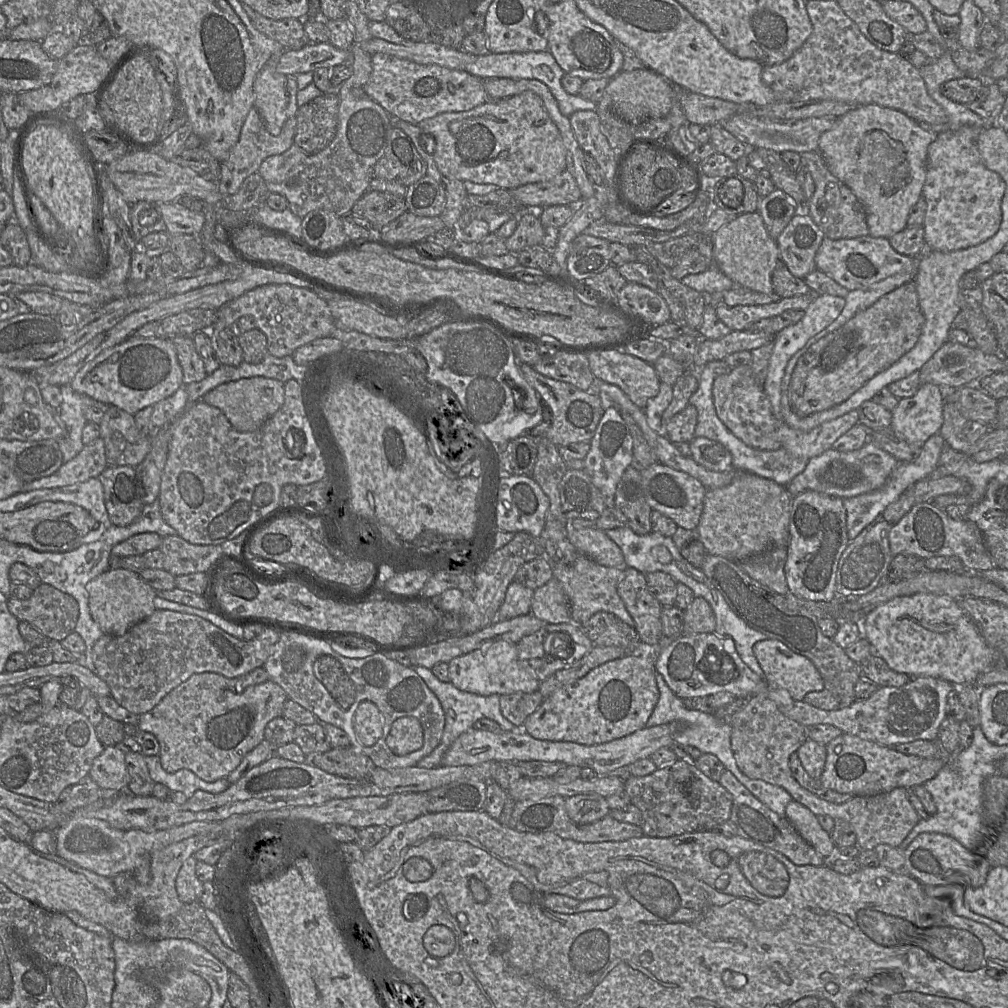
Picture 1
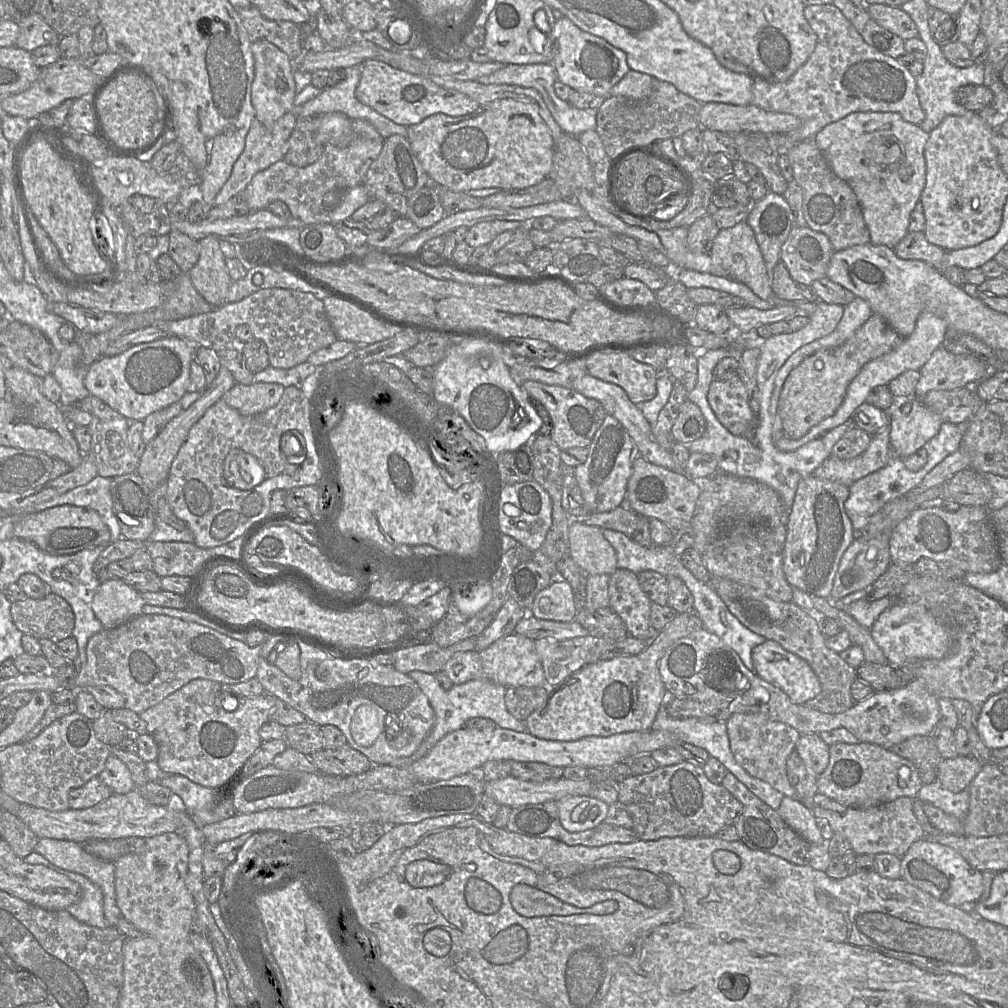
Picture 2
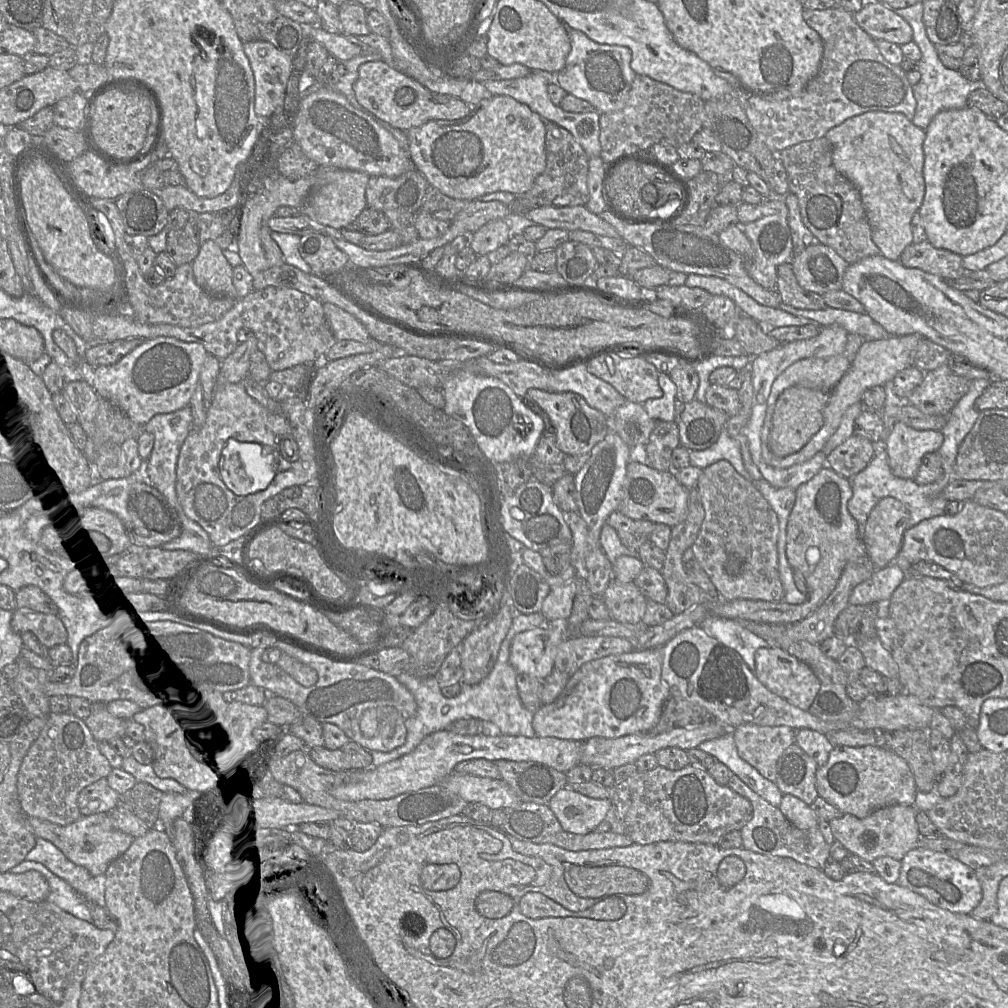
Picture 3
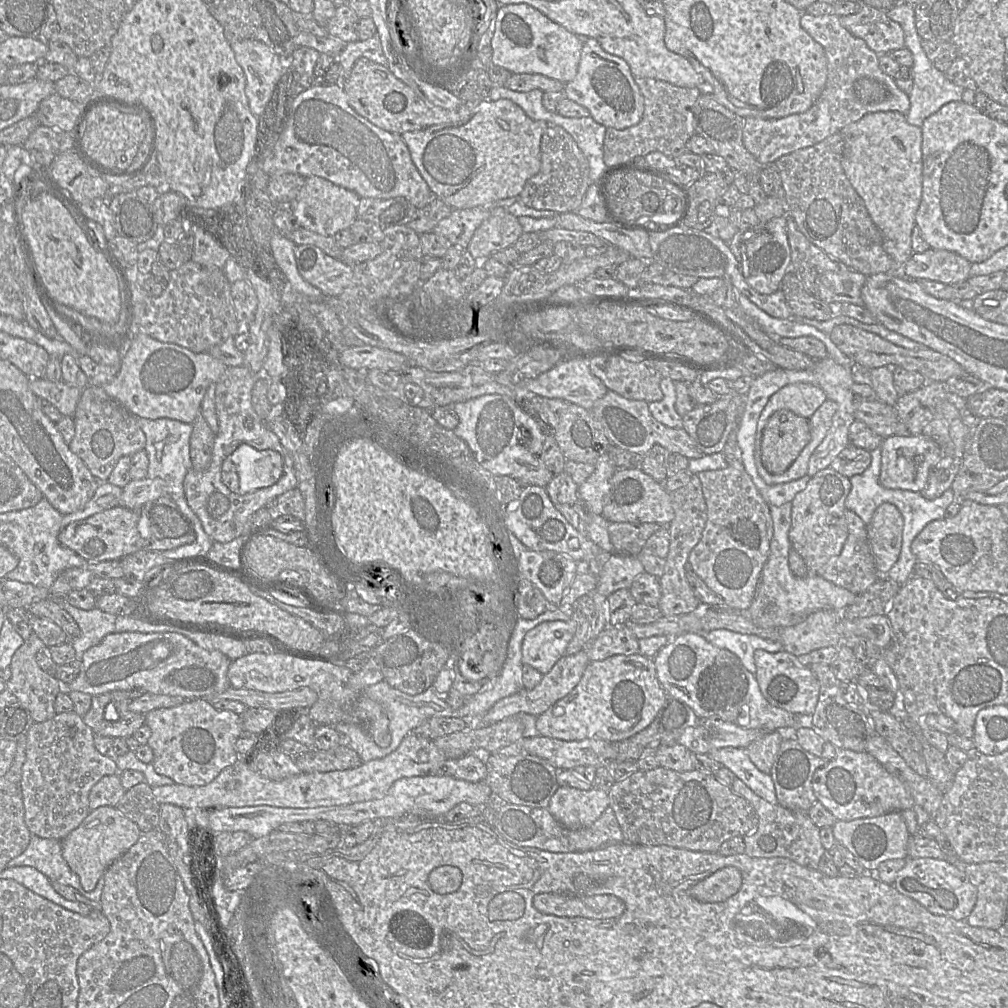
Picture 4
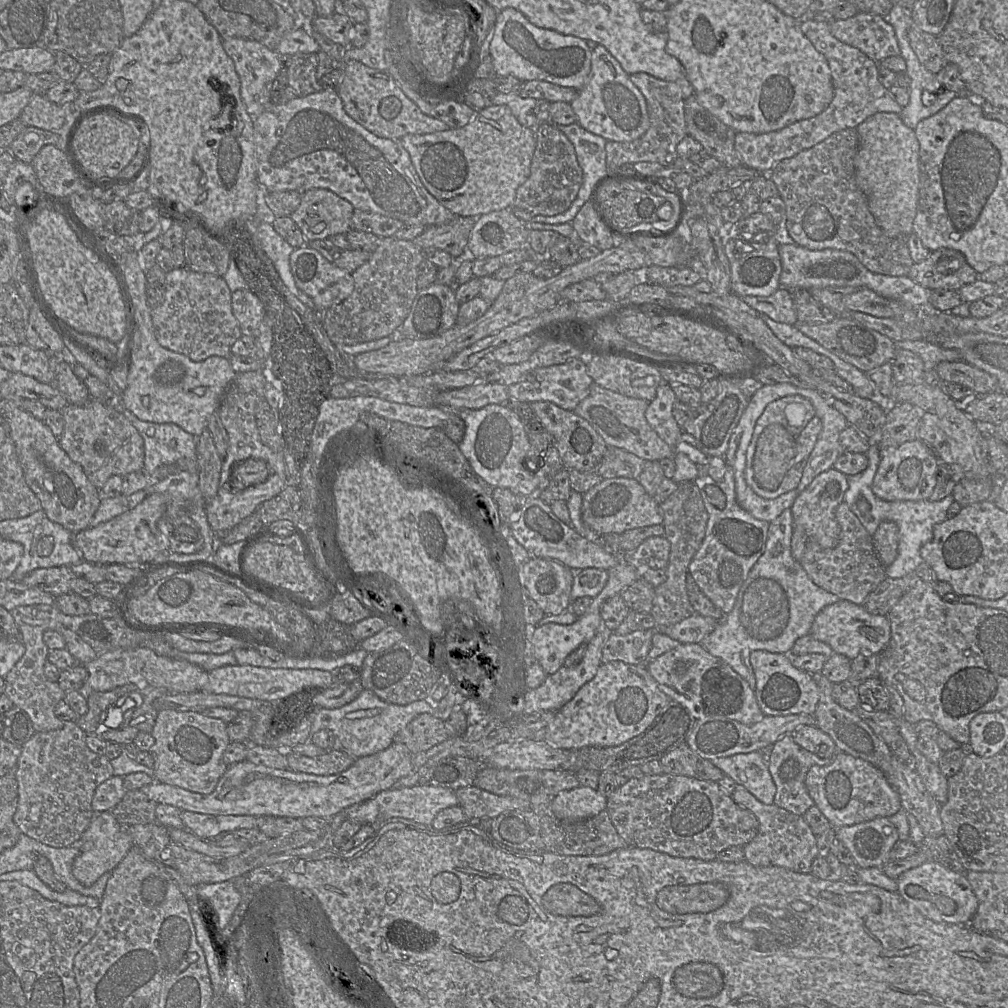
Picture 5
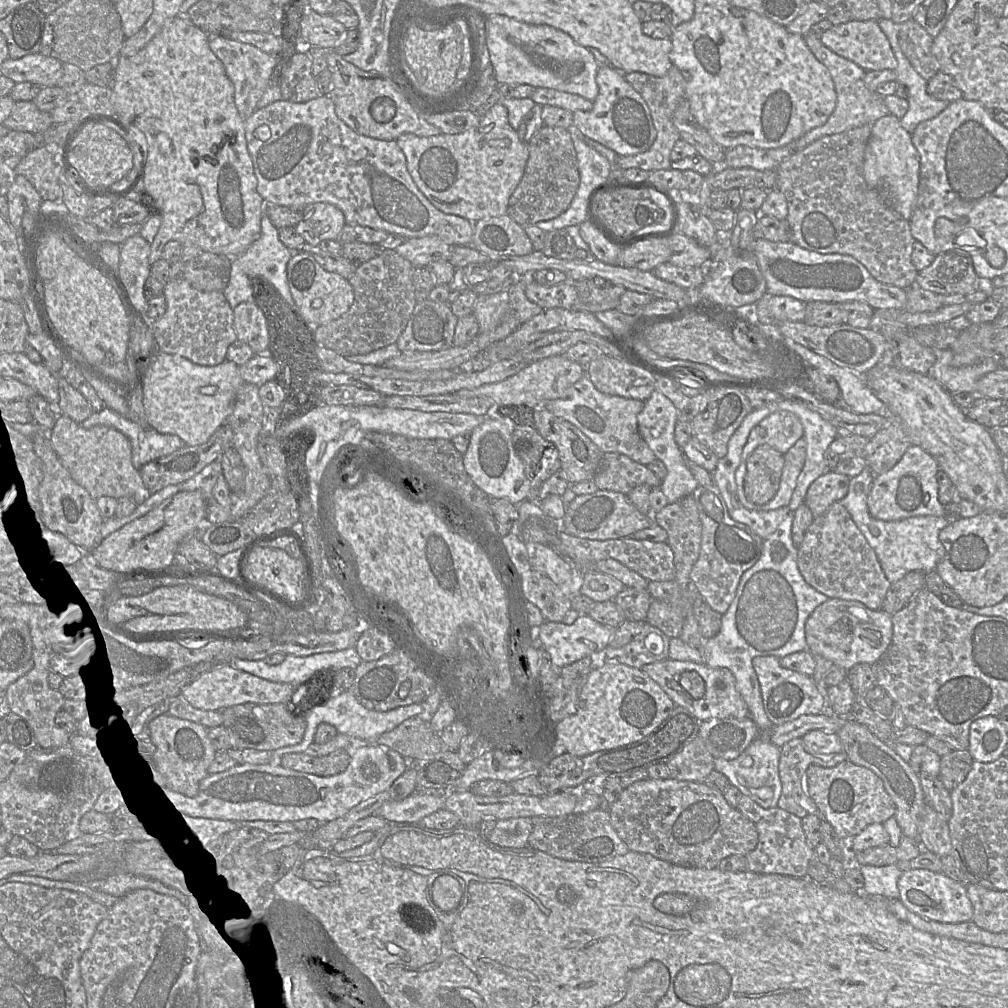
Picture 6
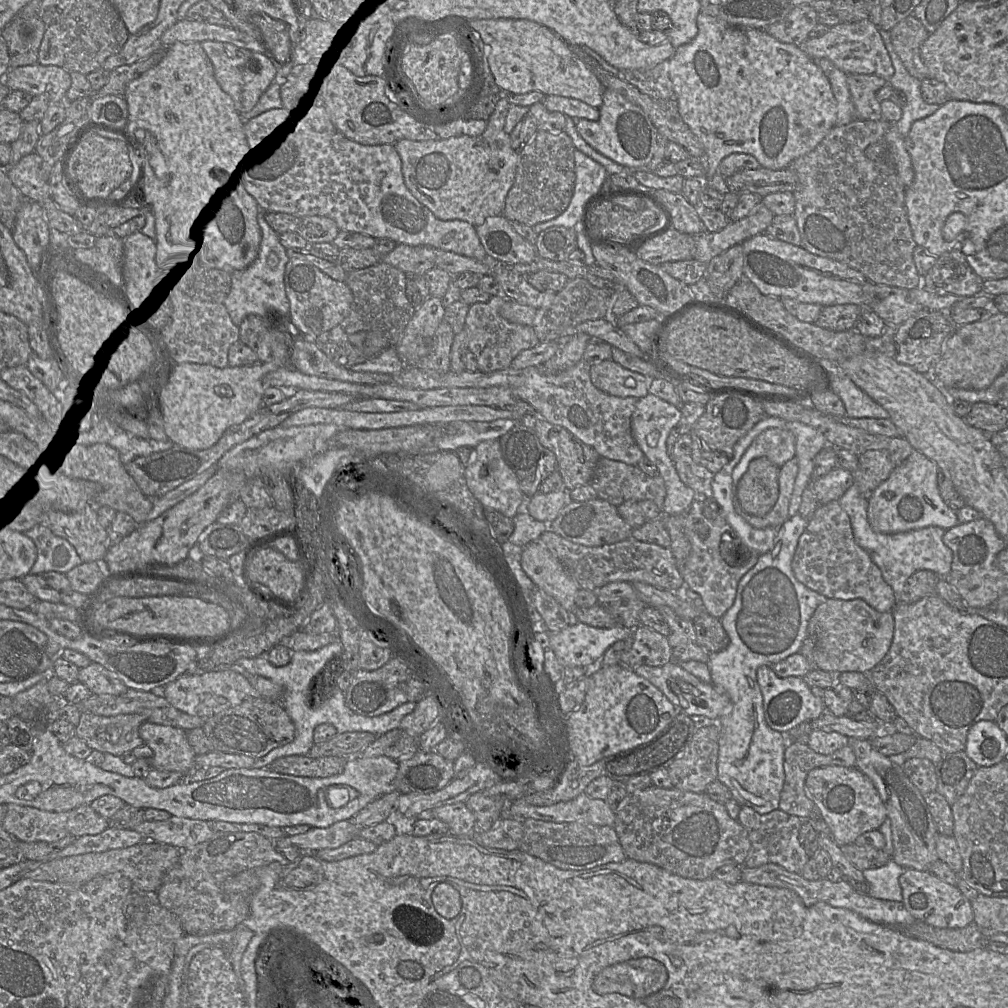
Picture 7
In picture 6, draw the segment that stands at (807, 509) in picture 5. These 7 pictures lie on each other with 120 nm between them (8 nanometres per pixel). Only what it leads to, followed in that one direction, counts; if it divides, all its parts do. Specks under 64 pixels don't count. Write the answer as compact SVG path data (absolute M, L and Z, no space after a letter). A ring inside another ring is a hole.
M835 470L818 477L808 488L804 501L814 518L824 514L832 504L845 497L849 483L850 478L847 475Z

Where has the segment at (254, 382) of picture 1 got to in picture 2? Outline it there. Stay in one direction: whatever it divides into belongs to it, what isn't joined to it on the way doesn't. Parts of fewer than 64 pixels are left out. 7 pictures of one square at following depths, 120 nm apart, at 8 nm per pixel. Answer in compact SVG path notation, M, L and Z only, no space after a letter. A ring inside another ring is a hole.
M255 382L250 385L236 383L223 394L222 399L240 414L252 416L275 406L284 389L285 387L279 383Z

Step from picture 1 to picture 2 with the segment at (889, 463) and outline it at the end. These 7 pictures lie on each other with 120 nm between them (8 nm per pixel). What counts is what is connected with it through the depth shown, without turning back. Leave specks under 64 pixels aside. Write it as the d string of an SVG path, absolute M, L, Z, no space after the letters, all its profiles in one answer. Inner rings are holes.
M890 419L885 428L872 436L869 447L861 455L842 460L831 455L813 473L814 476L850 487L855 481L878 471L892 456Z

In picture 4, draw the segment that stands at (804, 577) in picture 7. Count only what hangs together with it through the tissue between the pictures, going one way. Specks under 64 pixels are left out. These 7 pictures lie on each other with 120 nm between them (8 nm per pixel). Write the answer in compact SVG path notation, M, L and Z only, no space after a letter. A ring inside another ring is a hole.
M849 509L845 510L845 517L848 525L848 537L842 551L833 560L823 565L817 574L858 596L874 584L881 574L878 573L874 564L866 525L857 514Z

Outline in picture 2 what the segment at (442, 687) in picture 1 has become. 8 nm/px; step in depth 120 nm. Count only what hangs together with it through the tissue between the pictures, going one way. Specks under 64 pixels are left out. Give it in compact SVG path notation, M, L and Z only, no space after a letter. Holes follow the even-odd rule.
M411 671L407 674L412 678L427 696L435 713L434 725L417 750L409 757L393 760L389 765L400 768L408 768L412 763L426 755L429 750L444 736L460 729L471 718L489 718L499 728L510 729L516 732L525 732L525 722L514 718L505 705L506 687L488 680L471 680L463 684L454 684L449 690L444 690L436 680L434 674L422 671Z

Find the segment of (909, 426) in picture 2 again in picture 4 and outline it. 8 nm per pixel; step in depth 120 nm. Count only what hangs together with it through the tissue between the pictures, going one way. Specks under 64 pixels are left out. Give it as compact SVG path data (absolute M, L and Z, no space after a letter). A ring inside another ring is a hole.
M925 434L898 436L883 439L881 445L881 470L879 483L888 489L921 492L928 480L930 469L944 455L940 445Z

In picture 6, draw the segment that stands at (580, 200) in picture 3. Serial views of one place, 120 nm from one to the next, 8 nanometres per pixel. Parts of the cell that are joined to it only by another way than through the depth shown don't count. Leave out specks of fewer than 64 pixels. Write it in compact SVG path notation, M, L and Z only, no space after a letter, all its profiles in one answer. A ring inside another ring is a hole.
M544 125L528 143L529 157L524 175L512 193L507 214L521 226L551 220L570 206L580 183L577 154L570 132Z

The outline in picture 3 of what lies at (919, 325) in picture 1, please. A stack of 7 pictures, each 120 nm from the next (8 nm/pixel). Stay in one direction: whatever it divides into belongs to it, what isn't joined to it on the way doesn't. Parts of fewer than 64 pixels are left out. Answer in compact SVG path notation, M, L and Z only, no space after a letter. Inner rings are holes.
M794 386L784 390L778 397L769 435L769 448L778 457L786 457L801 450L824 424L824 407L830 391Z

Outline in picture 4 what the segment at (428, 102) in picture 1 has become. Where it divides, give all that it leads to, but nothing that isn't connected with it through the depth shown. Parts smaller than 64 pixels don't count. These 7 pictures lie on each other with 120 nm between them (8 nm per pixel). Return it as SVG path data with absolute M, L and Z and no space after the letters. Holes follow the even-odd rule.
M367 58L358 59L349 75L342 83L349 105L372 124L386 130L402 134L419 131L438 124L459 126L460 114L422 100L412 88L396 78L386 65L377 64Z

